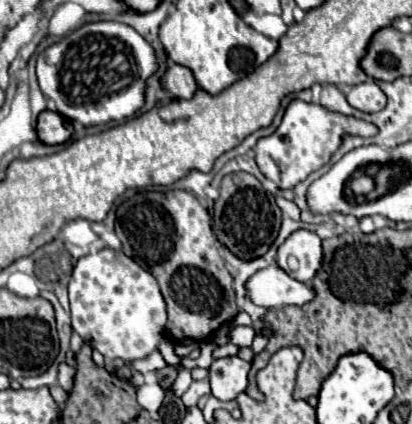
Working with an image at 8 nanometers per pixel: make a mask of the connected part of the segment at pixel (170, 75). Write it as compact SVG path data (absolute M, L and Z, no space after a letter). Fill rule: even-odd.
M169 65L169 69L161 77L161 85L179 99L191 99L197 91L193 73L183 65Z

